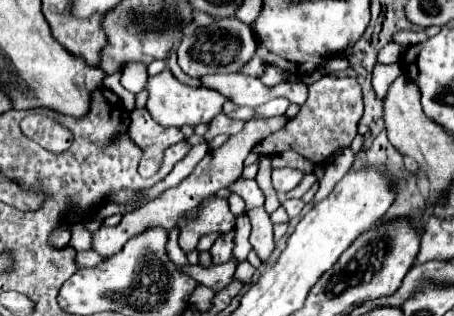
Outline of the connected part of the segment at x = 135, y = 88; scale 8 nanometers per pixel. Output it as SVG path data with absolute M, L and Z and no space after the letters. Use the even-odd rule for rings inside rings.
M127 64L121 74L121 84L133 94L139 94L147 84L147 66L143 64Z

